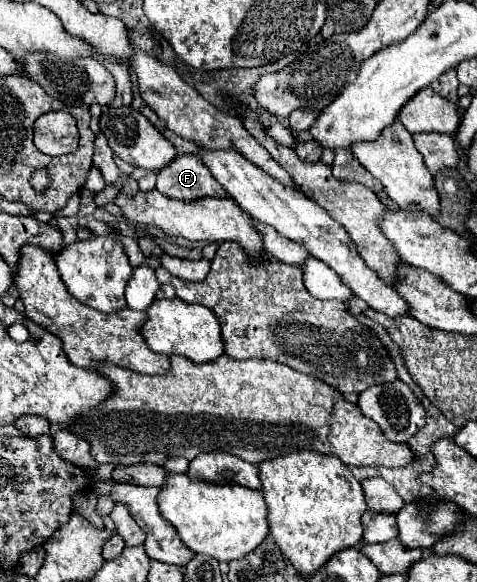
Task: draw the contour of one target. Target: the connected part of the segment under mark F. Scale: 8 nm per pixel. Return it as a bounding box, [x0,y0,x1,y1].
[156,155,228,201]

